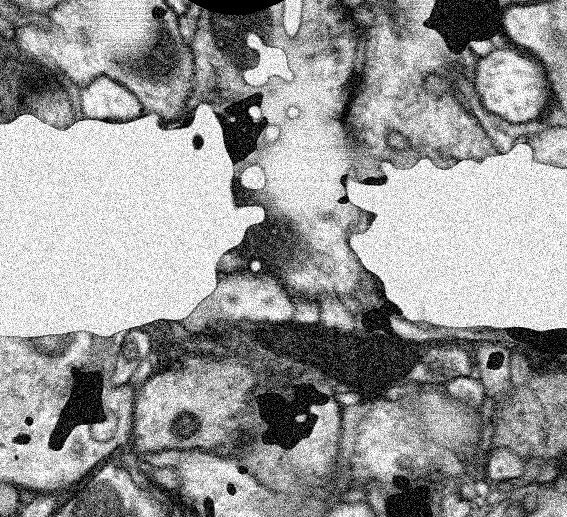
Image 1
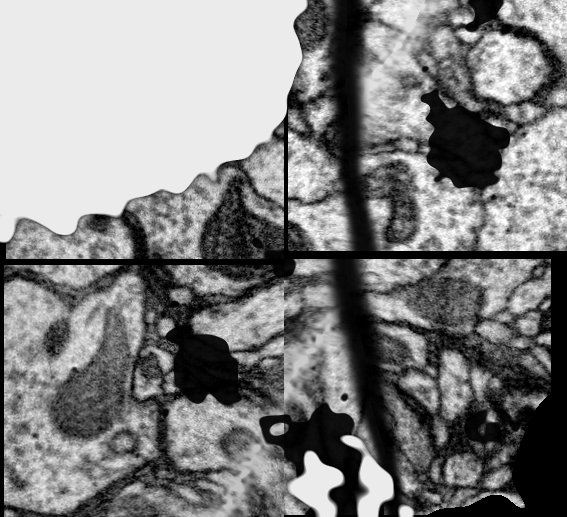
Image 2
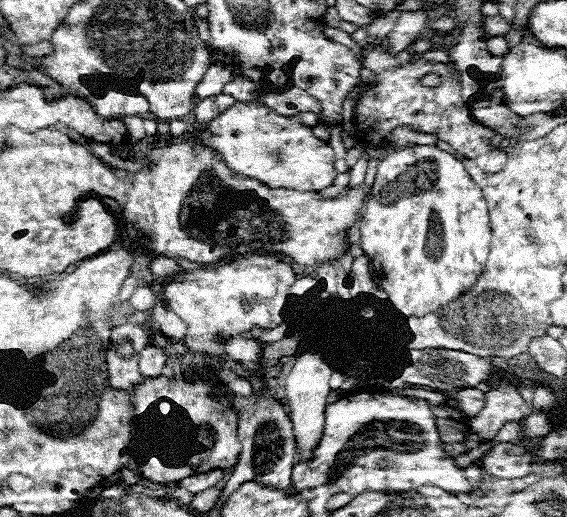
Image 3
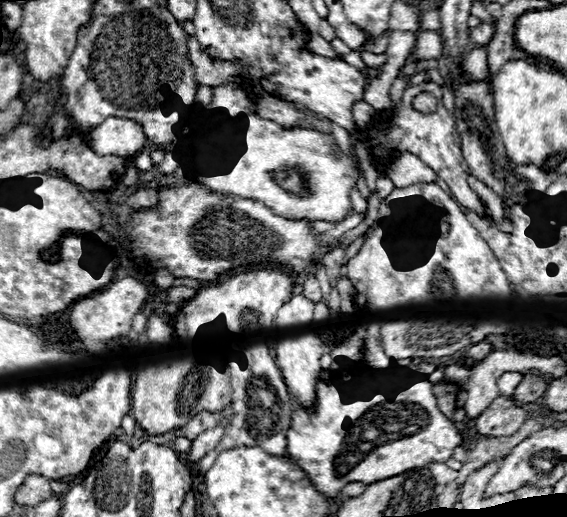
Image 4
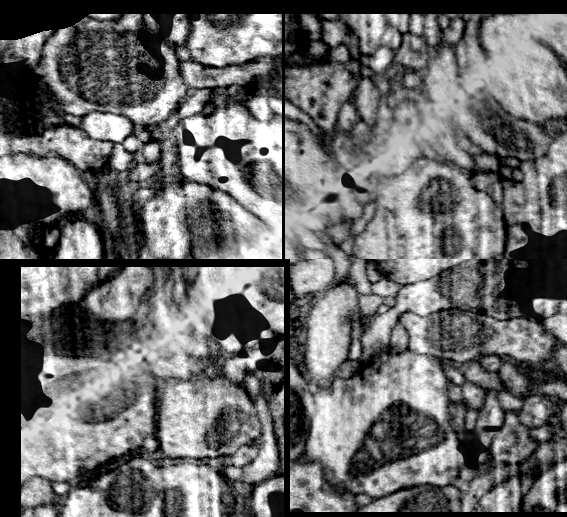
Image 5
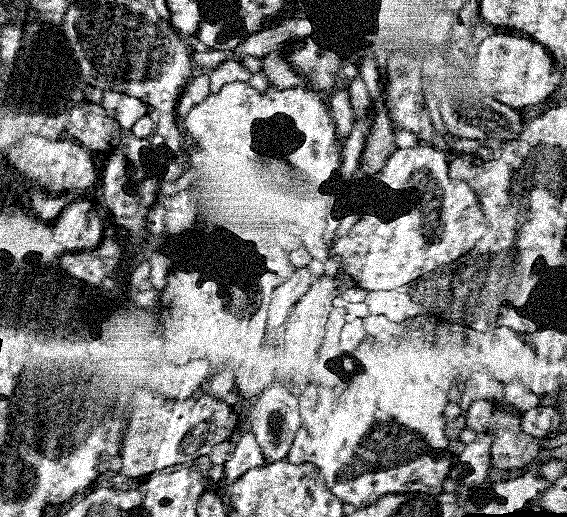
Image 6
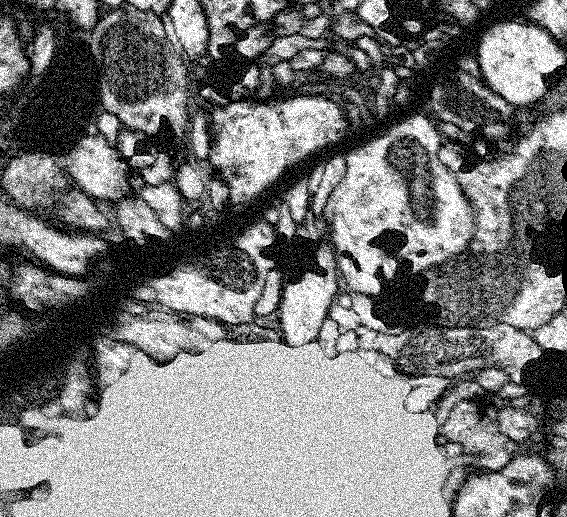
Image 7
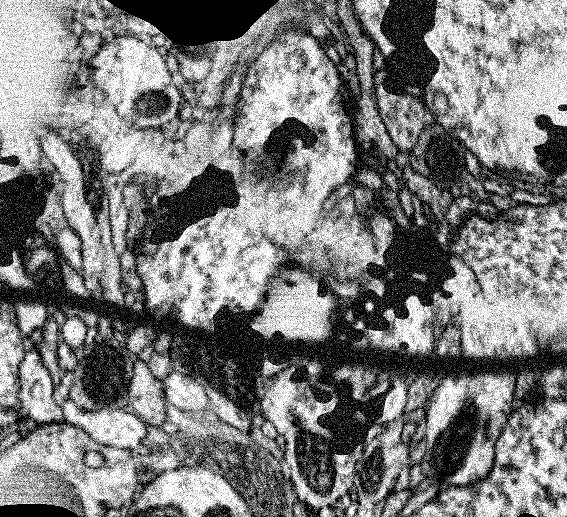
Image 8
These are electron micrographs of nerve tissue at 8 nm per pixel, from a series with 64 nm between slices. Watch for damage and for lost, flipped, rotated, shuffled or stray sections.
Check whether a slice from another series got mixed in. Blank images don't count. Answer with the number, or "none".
8

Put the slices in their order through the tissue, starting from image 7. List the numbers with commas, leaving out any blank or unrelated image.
7, 6, 5, 4, 3, 2, 1

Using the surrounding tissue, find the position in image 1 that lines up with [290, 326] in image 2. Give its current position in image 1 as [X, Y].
[267, 334]

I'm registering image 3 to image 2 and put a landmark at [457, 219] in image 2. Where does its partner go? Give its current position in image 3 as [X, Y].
[470, 228]

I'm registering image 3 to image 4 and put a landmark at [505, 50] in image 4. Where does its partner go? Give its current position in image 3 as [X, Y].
[520, 36]

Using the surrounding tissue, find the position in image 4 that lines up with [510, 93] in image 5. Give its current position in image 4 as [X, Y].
[518, 129]

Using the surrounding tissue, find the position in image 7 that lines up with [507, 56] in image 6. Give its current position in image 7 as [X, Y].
[506, 43]

